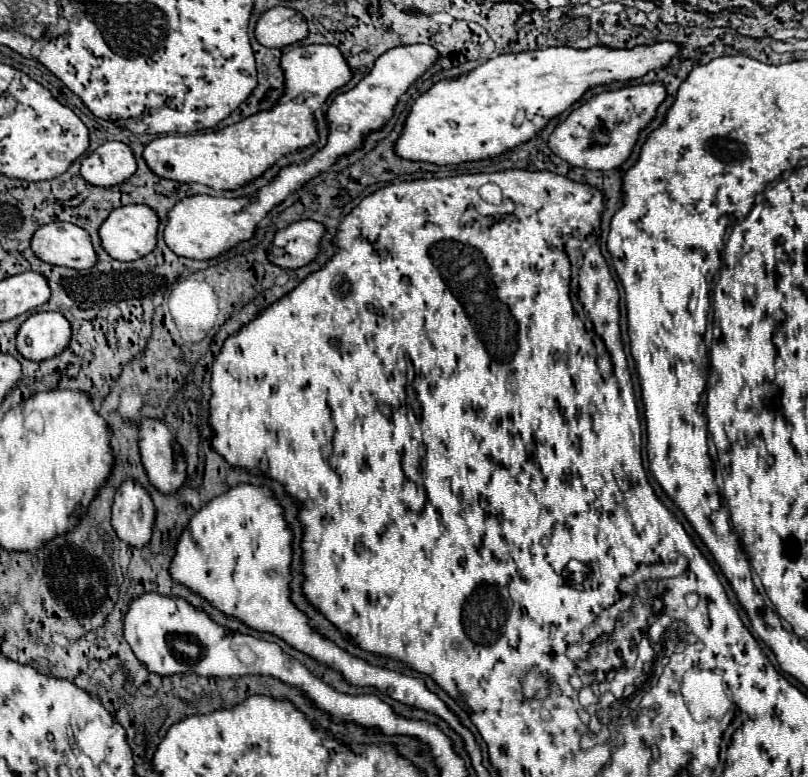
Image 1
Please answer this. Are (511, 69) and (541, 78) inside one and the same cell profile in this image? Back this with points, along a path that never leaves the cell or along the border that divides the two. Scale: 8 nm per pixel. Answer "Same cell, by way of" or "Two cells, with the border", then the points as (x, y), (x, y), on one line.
Same cell, by way of (540, 81)

